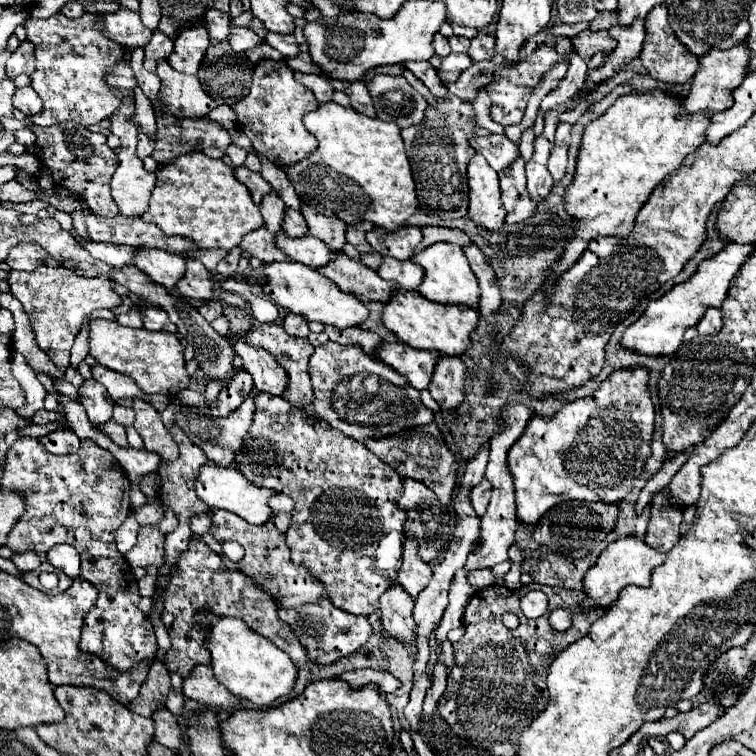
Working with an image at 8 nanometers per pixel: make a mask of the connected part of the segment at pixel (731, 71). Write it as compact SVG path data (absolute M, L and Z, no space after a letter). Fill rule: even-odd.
M736 44L728 50L710 50L704 56L700 56L700 68L694 74L694 82L692 82L692 90L690 94L684 98L684 112L698 112L698 110L710 110L710 112L720 112L732 106L734 98L732 98L732 90L738 88L738 84L742 84L746 72L748 72L748 64L750 64L750 48L746 48L746 44Z

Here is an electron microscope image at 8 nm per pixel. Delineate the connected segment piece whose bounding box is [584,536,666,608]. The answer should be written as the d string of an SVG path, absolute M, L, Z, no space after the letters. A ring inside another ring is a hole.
M624 536L612 544L598 556L598 562L584 574L584 592L588 594L586 606L596 608L598 604L608 608L612 602L618 600L618 594L624 586L636 584L636 586L650 586L650 576L656 566L660 566L666 560L666 554L658 552L656 548L650 548L644 538L638 536Z

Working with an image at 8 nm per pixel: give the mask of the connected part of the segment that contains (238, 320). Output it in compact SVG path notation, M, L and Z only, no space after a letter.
M224 306L224 316L230 320L232 334L242 334L242 332L248 332L252 328L252 316L246 310Z

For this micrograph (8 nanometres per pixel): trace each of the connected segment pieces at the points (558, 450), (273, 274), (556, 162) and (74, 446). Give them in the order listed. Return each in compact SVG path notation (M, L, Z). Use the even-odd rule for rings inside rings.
M618 368L614 370L604 384L590 396L578 398L570 404L564 404L554 416L532 416L524 434L516 440L516 444L508 452L508 466L514 476L516 488L516 516L524 524L536 524L540 516L550 510L558 502L568 500L588 500L588 502L604 502L618 504L634 486L634 480L642 474L644 464L650 456L652 434L654 434L654 402L648 392L650 372L646 368ZM612 452L628 452L628 464L632 470L626 470L626 462L618 464L610 460Z
M272 262L262 270L262 276L266 280L264 290L272 296L272 300L280 306L284 306L290 312L302 314L308 320L330 324L334 328L352 328L360 326L368 318L368 308L364 302L358 300L358 296L342 292L330 278L322 276L318 270L308 268L298 262Z
M556 144L552 148L552 156L548 160L548 170L550 170L554 182L562 180L562 176L566 174L566 164L568 164L568 146L566 144Z
M54 430L42 438L38 438L38 442L52 454L74 454L78 452L78 436L72 430Z

